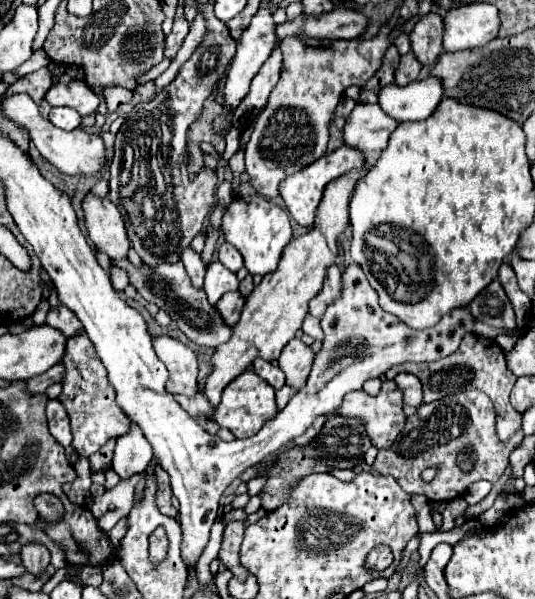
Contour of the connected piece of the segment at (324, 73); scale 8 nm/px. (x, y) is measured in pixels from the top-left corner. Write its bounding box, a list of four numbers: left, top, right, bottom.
[246,25,392,197]

